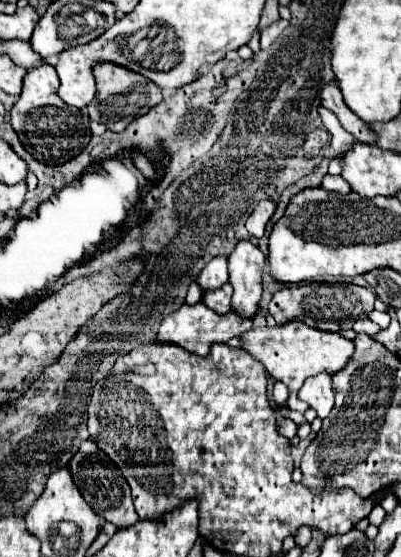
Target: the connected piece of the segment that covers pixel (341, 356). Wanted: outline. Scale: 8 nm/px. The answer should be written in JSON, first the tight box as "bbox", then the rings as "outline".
{"bbox":[242,322,354,413],"outline":[[[288,322],[286,326],[274,326],[274,328],[252,328],[246,334],[242,334],[242,348],[256,358],[258,362],[262,362],[264,370],[274,378],[284,382],[292,396],[289,396],[286,406],[291,410],[304,413],[309,406],[300,400],[296,400],[296,394],[300,390],[300,386],[304,384],[306,378],[326,372],[326,374],[336,374],[338,370],[342,370],[346,366],[346,362],[350,360],[350,356],[354,354],[354,342],[346,340],[340,334],[332,334],[332,332],[322,332],[322,330],[314,330],[302,322]]]}

